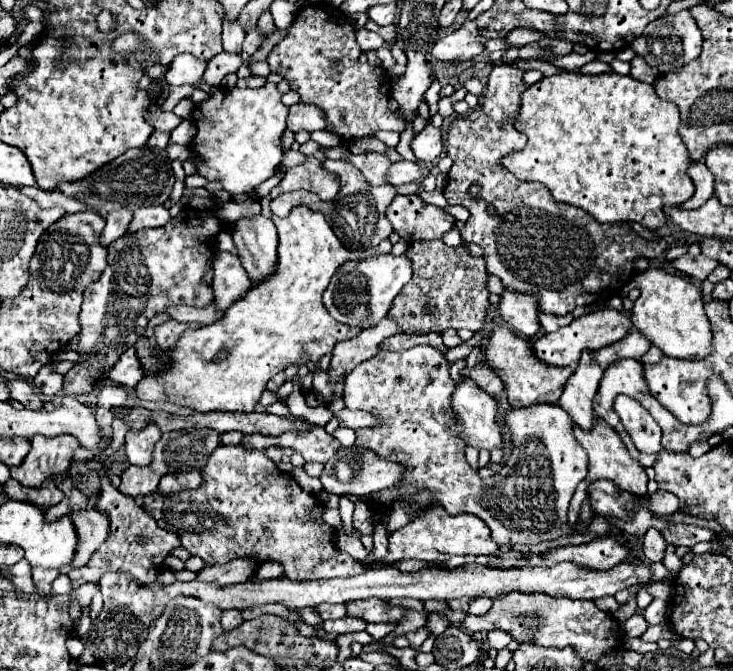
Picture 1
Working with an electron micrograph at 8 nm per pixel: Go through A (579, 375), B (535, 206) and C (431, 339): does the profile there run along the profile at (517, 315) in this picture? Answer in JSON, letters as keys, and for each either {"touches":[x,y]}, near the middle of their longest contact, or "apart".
{"A":"apart","B":{"touches":[527,294]},"C":"apart"}

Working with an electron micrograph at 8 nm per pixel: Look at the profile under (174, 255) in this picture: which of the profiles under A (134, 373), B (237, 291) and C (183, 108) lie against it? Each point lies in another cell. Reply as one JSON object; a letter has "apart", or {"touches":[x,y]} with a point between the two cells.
{"A":{"touches":[117,360]},"B":{"touches":[213,293]},"C":"apart"}

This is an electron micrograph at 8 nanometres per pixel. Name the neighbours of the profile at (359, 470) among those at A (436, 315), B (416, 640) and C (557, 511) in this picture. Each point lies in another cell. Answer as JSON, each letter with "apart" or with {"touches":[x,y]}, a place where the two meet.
{"A":"apart","B":"apart","C":{"touches":[385,458]}}

